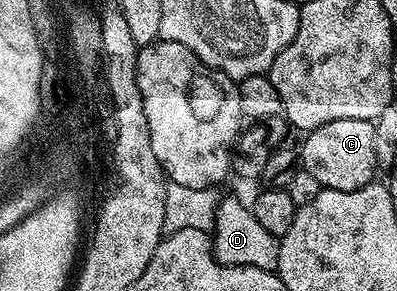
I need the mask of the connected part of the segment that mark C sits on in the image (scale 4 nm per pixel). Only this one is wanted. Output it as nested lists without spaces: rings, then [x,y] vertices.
[[[330,121],[327,125],[319,125],[319,129],[308,132],[299,146],[300,170],[311,173],[319,181],[322,189],[327,191],[354,191],[363,189],[374,182],[376,171],[379,171],[377,154],[375,153],[375,129],[370,121]]]

